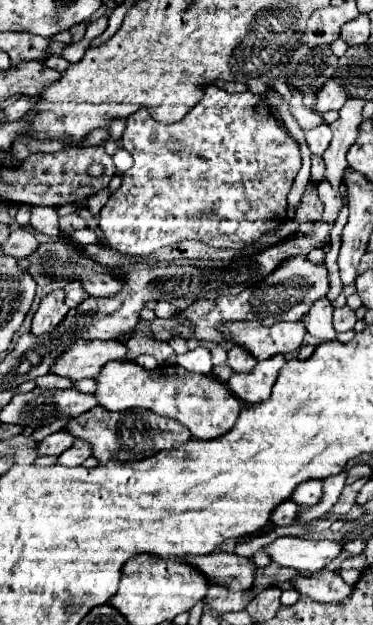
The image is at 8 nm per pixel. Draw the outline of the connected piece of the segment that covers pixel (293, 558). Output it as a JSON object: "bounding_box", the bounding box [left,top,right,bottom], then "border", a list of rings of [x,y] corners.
{"bounding_box":[262,536,344,572],"border":[[[282,536],[262,548],[272,562],[278,566],[288,566],[298,572],[320,570],[338,554],[344,546],[332,540],[304,540],[296,536]]]}

